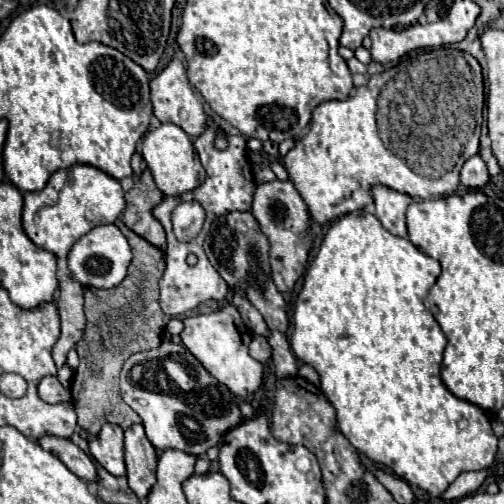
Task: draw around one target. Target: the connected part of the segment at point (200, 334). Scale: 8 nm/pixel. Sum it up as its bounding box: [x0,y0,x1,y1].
[180,304,262,398]

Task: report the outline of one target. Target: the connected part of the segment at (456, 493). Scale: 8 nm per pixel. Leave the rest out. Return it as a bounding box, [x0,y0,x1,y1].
[442,468,490,500]

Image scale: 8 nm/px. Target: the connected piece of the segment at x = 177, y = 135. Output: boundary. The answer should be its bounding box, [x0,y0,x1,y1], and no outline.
[142,122,206,196]

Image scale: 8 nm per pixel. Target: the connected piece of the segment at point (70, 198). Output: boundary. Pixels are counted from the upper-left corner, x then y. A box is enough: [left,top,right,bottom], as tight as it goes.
[22,164,124,258]

